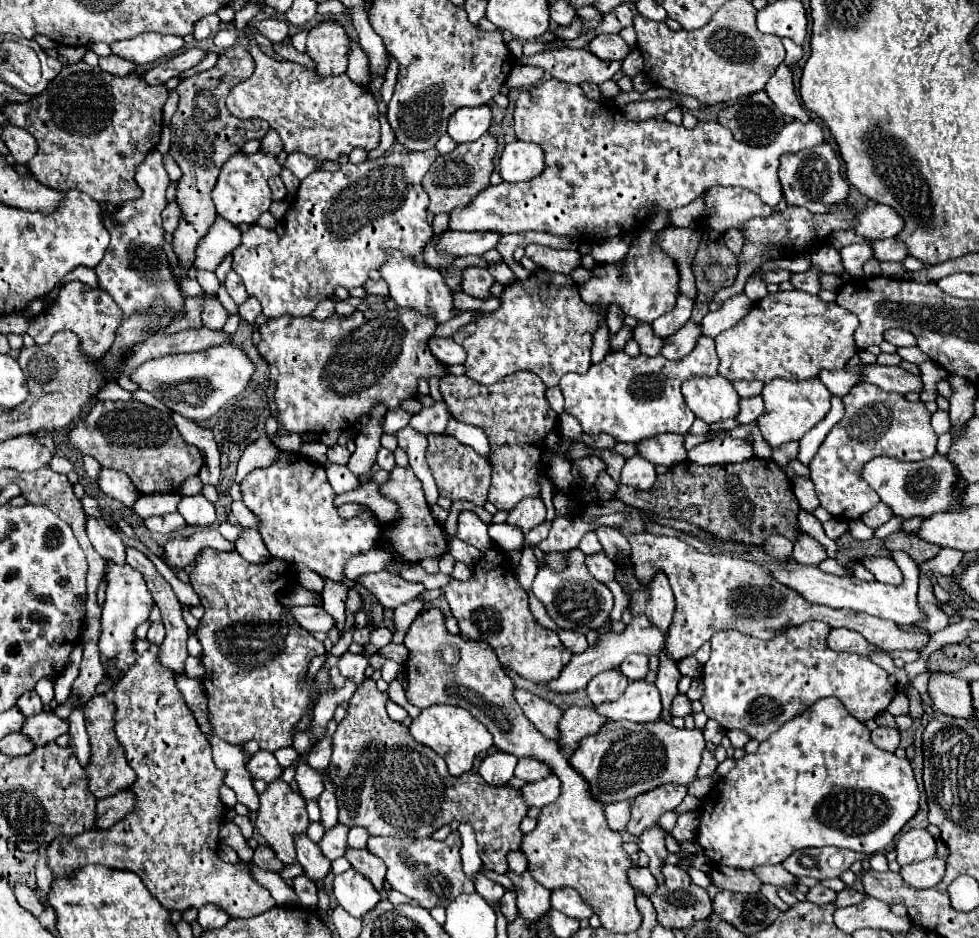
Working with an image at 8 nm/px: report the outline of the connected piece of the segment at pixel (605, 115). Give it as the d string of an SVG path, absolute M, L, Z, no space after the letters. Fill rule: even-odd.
M546 80L538 86L522 90L516 98L514 108L514 130L516 138L524 142L536 142L546 154L546 168L542 174L528 182L502 182L480 192L476 200L464 208L450 212L448 230L450 232L548 232L556 236L570 236L580 242L600 242L622 232L630 232L642 222L648 208L674 210L686 206L692 198L700 196L712 186L742 186L758 194L768 206L776 206L782 200L782 190L778 182L778 164L784 152L798 152L812 148L824 140L824 130L818 122L788 122L770 146L744 146L734 140L732 134L718 122L698 122L694 130L676 126L668 120L646 120L630 122L612 104L600 104L588 100L578 84L568 84L562 80Z

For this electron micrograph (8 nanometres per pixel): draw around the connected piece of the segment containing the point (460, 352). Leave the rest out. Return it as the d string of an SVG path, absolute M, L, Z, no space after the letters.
M432 336L428 340L428 348L444 364L464 364L464 360L466 360L464 348L460 348L460 344L456 344L452 338Z

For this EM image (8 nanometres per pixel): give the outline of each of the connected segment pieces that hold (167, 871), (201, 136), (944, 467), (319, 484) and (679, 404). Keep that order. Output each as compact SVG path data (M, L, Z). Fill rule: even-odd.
M150 644L150 648L138 656L138 660L126 670L122 680L114 686L114 704L116 704L116 734L120 744L126 750L126 760L138 774L134 782L134 794L138 798L136 808L132 814L122 818L118 824L104 832L86 832L78 840L82 848L60 848L58 838L52 840L48 846L48 864L54 876L70 874L74 868L86 864L104 864L116 870L132 870L136 872L146 888L164 904L168 910L186 910L190 906L202 908L204 904L216 904L224 908L232 918L252 918L276 906L276 900L270 892L254 880L250 868L252 864L242 861L237 864L228 864L218 856L218 828L224 818L224 804L218 798L218 788L224 784L224 772L214 764L212 750L208 738L200 730L192 710L184 702L178 686L176 676L168 668L160 664L160 646ZM142 762L156 762L156 774L148 764ZM150 792L154 792L154 810L150 804ZM156 814L156 828L148 828L148 820Z
M228 48L218 58L214 68L184 78L176 88L180 100L178 110L170 120L172 130L170 152L182 170L182 178L178 180L178 192L176 192L176 200L182 208L182 220L174 232L174 252L178 254L180 264L186 270L192 268L196 242L200 240L200 236L204 236L204 232L212 226L216 218L216 208L212 204L210 194L214 190L222 164L232 156L232 152L242 150L242 146L252 138L262 138L270 128L260 118L254 120L236 118L224 104L224 96L230 92L230 88L248 80L252 72L254 72L254 60L250 52L244 48Z
M932 456L928 460L920 462L900 462L892 458L872 458L864 470L862 478L878 492L880 500L892 508L896 516L902 518L930 518L936 512L946 512L946 510L956 510L962 508L960 496L952 496L952 486L954 486L954 470L952 464L948 462L948 456ZM914 478L914 480L910 480Z
M280 450L270 466L252 470L240 490L242 502L258 518L258 532L272 556L304 564L338 584L344 580L346 562L368 552L380 540L380 522L374 512L364 508L352 518L340 516L324 466L310 462L298 452Z
M702 334L696 348L680 360L666 360L660 354L632 358L622 350L612 350L600 364L592 364L586 374L562 376L560 390L566 400L564 410L580 422L586 434L606 432L618 442L638 442L662 432L688 434L696 416L686 406L680 388L690 378L716 374L718 356L714 340Z

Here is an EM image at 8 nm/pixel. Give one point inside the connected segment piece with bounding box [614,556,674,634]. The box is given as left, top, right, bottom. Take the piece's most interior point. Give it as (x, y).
(654, 599)

